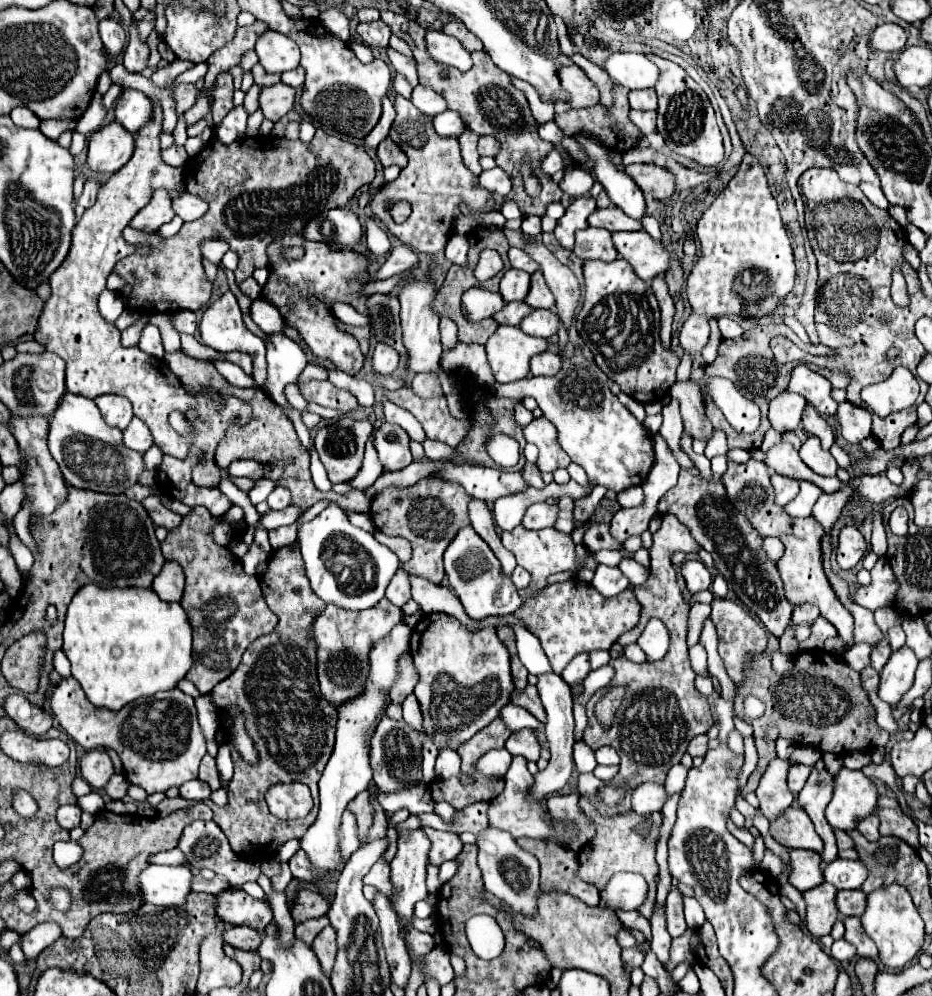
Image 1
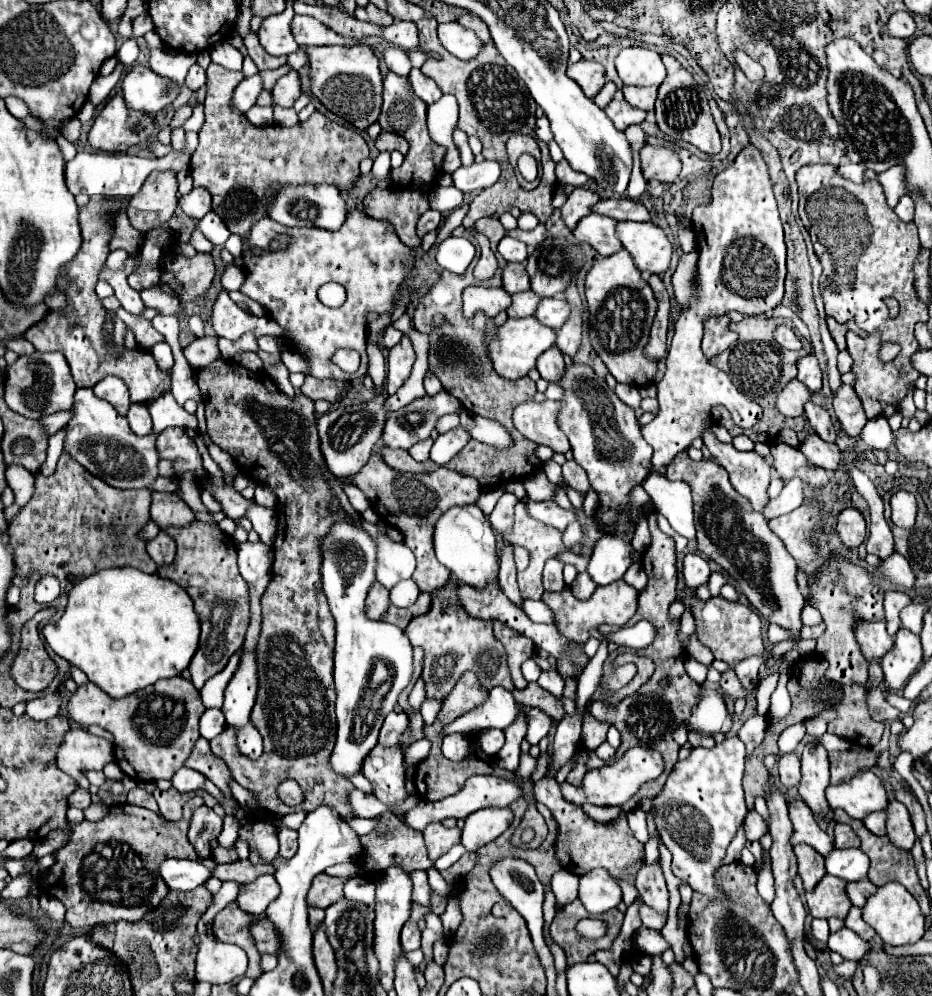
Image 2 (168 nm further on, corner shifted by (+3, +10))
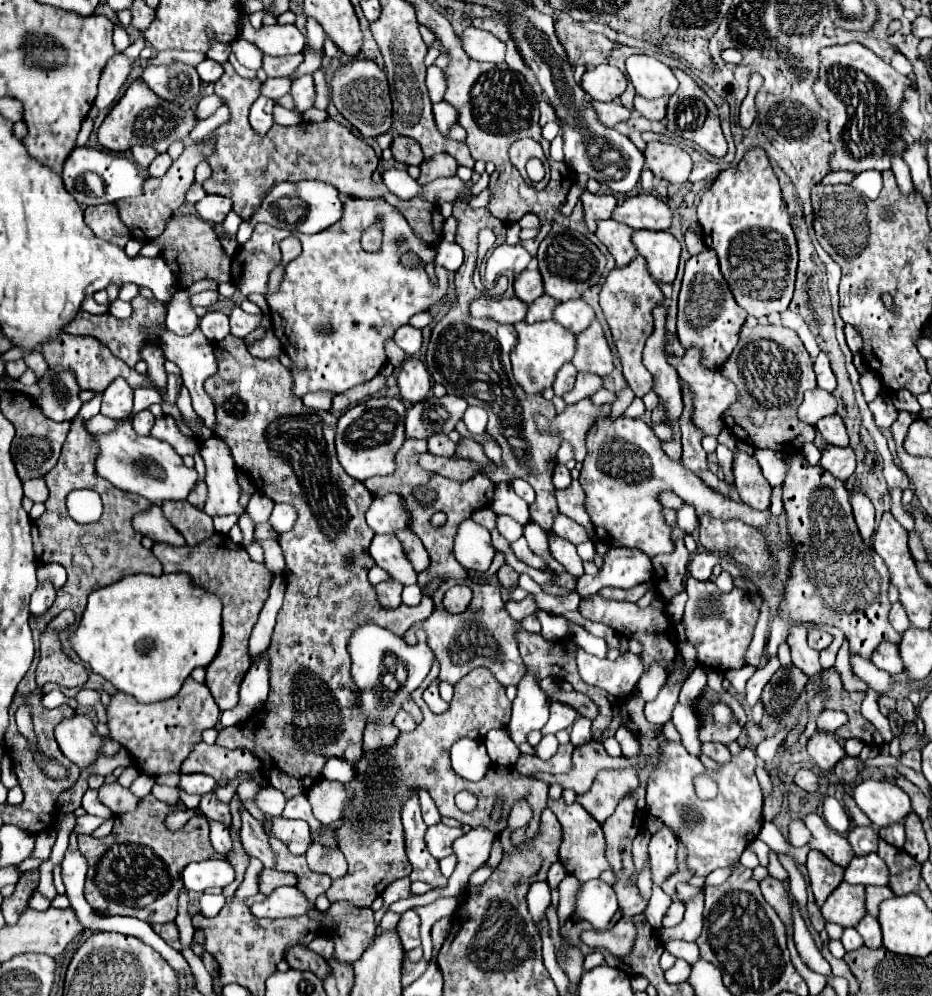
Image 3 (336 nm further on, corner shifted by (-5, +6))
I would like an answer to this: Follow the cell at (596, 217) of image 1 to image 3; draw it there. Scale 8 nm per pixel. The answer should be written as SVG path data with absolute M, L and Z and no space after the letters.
M638 194L624 200L612 218L634 230L668 230L672 224L672 210L654 194Z

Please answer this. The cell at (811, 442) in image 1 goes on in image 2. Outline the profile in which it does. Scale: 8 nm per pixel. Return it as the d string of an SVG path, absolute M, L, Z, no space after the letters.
M810 432L802 442L800 442L802 454L808 458L810 464L816 464L824 470L836 470L840 464L840 450L836 444L824 442L818 434Z

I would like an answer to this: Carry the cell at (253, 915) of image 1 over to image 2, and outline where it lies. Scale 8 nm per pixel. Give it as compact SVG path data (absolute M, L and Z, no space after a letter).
M262 874L258 876L254 882L248 882L242 886L242 890L238 892L236 904L252 914L252 916L260 916L264 914L266 906L276 900L276 896L280 894L280 888L276 884L276 878L272 874Z

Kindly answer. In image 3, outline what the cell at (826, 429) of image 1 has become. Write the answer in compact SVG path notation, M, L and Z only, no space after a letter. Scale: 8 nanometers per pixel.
M836 414L836 416L826 416L822 418L818 424L816 424L818 432L822 434L822 438L828 442L828 444L834 444L834 446L848 446L848 432L846 432L846 426L842 422L842 418Z

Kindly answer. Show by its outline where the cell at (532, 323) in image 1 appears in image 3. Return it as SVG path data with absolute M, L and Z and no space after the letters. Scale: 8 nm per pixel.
M568 300L568 302L560 302L556 306L554 318L564 328L568 328L570 332L580 334L580 332L584 332L592 324L592 320L596 316L594 316L592 306L588 306L584 300Z

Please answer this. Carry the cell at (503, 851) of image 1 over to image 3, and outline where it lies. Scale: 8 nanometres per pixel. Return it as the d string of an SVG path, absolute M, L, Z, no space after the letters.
M534 882L530 886L530 892L528 892L528 908L530 908L530 914L534 916L536 924L544 916L548 904L550 904L550 886L548 886L548 882Z

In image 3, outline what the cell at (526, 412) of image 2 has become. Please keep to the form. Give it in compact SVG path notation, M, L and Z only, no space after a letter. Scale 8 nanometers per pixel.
M590 398L580 400L574 406L568 406L566 412L558 414L554 422L536 416L536 424L542 432L560 432L564 442L570 442L576 452L576 462L582 462L586 456L586 434L598 422L610 416L610 406L596 406Z

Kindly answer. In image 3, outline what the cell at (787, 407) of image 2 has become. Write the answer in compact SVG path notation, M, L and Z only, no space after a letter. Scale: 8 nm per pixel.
M814 388L804 394L804 400L798 408L798 418L806 424L816 424L820 418L836 414L836 408L838 408L836 398L830 392Z

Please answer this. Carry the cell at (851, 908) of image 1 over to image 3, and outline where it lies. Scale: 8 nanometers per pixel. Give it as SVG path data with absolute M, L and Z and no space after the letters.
M866 886L866 908L868 914L878 916L878 906L882 900L892 898L894 892L888 886Z

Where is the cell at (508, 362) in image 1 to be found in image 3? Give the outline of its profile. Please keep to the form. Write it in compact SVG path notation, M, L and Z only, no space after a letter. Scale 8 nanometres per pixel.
M556 320L536 322L536 324L518 322L518 324L514 324L514 328L518 334L518 342L516 342L514 350L510 352L514 378L526 394L542 394L546 388L550 388L554 384L554 378L556 378L556 372L560 370L560 366L572 360L572 356L576 352L576 336L568 328L558 324Z

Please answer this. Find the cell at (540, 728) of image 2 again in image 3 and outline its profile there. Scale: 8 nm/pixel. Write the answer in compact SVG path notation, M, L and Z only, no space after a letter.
M554 700L552 706L550 706L550 720L548 720L546 726L542 728L542 734L556 734L558 730L570 728L578 716L580 716L580 714L578 714L572 706Z

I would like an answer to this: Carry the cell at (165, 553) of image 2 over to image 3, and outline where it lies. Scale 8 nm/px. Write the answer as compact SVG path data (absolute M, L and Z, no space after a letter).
M152 504L148 508L148 512L136 514L132 518L132 526L136 532L152 538L154 542L168 542L172 546L186 546L184 536L180 536L180 532L176 532L176 528L172 528L172 524L164 518L162 508L158 504Z

